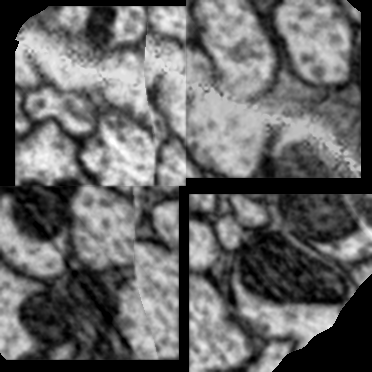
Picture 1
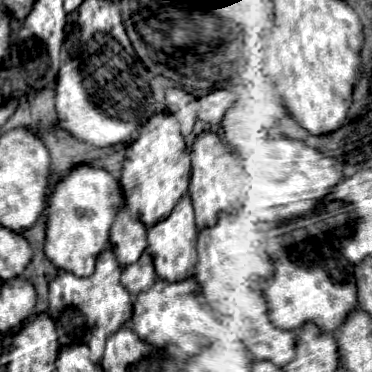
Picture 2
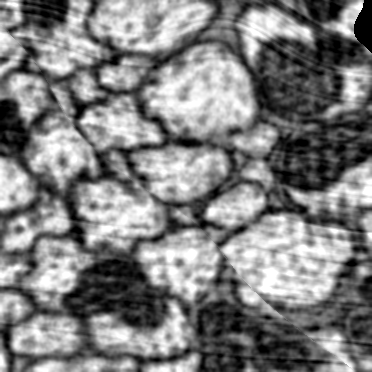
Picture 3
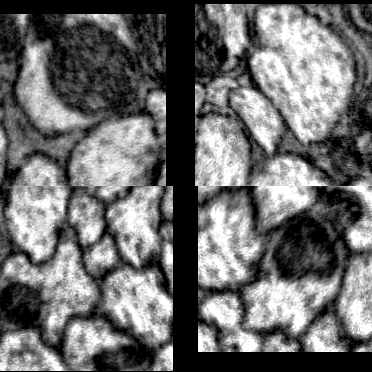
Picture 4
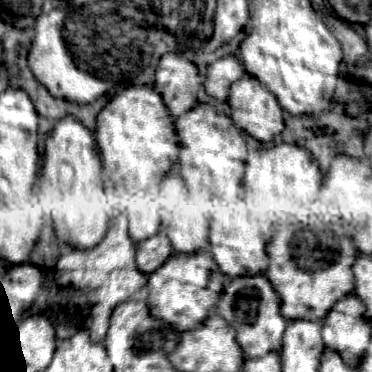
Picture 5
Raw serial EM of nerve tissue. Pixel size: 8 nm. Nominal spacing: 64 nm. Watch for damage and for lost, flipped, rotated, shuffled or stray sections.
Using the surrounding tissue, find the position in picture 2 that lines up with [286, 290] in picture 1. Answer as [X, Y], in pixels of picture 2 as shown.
[216, 30]

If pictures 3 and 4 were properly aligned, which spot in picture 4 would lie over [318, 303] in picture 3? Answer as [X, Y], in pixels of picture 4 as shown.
[351, 50]

